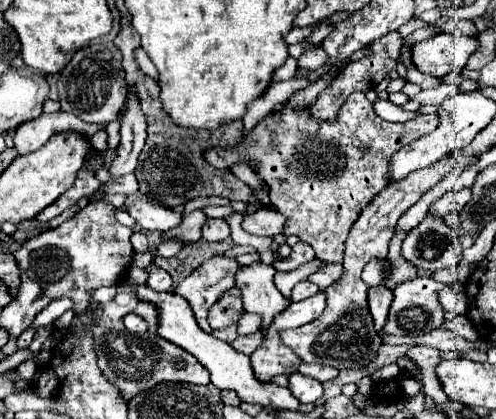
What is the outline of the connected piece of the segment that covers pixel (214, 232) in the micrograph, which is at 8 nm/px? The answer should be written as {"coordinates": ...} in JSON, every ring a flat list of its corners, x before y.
{"coordinates":[[208,219,202,227,202,237,206,241,222,241,230,237,230,225,224,219]]}

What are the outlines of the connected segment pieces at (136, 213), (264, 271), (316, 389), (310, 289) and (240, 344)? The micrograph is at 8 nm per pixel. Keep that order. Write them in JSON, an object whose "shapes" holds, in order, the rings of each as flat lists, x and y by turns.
{"shapes":[[[146,199,134,201,126,211,146,231,166,231,166,229,174,229,182,221,182,215,180,213,176,213,176,211,172,211,168,207,156,205,156,203,148,203]],[[252,263,236,275,236,287,242,291,244,311,262,317,260,329,270,327,274,317,290,305,290,299,276,289,274,273,276,269,266,263]],[[302,373,290,375,288,389,300,403,314,403,322,397,322,383,318,383,314,377,306,377]],[[300,281,296,283,296,287,292,289,292,301,302,301,306,297,312,297,318,291,318,285,310,283,310,281]],[[256,331,256,333,252,333,252,335,236,337,236,341,234,341,232,345,234,345,236,351,250,355,250,353,254,353,254,351,258,349,258,345,262,345,262,339,264,339,264,333,262,333,262,331]]]}

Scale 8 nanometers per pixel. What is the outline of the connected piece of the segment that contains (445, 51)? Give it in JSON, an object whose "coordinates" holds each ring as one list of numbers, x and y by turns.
{"coordinates":[[440,33,428,41,412,45,412,63,420,73,444,77,452,71,464,69,468,57,480,47,478,37]]}

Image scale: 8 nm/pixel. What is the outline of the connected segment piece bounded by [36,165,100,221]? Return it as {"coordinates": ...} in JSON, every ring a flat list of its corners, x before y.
{"coordinates":[[84,165,84,167,80,169,78,177,76,177,76,183,74,183,64,195,60,195,52,205,48,205,36,219,38,219,38,221,48,221,48,219,60,215,60,213,62,213,64,209,68,209,70,205,76,205,82,197,94,195,94,193,98,191,98,187,100,187,100,183,94,179,94,173,86,171,86,165]]}

